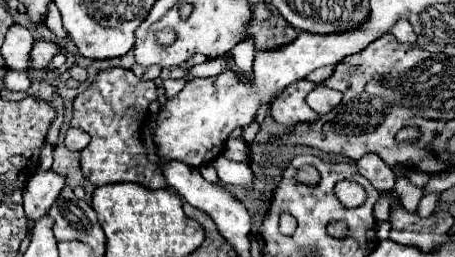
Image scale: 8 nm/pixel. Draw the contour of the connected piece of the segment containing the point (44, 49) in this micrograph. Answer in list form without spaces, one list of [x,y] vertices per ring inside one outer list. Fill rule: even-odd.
[[[39,38],[39,40],[35,40],[35,44],[33,44],[29,62],[31,62],[33,68],[45,68],[45,66],[51,62],[51,58],[53,58],[55,54],[65,54],[67,60],[73,62],[73,54],[65,52],[65,48],[63,48],[59,42],[51,42],[51,40]]]

